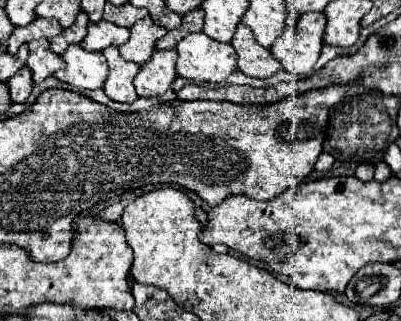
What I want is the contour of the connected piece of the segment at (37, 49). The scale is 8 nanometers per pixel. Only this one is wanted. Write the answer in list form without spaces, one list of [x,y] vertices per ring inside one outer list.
[[[46,39],[30,41],[28,45],[30,45],[30,57],[28,57],[26,65],[32,69],[34,83],[40,83],[42,79],[50,77],[54,71],[64,69],[64,59],[50,51]]]

